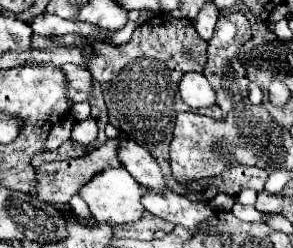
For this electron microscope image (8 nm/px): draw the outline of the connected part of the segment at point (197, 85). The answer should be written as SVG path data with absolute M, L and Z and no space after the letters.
M188 72L180 80L180 96L190 108L208 108L216 104L216 92L204 74Z

